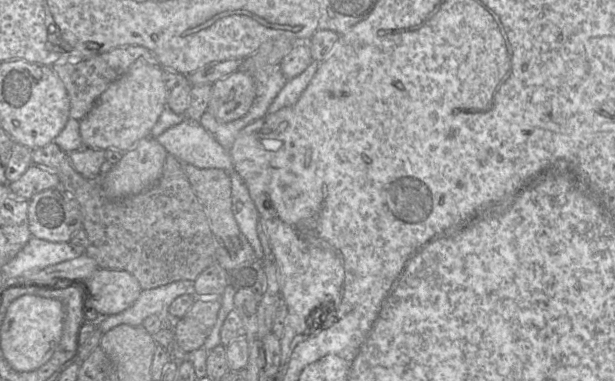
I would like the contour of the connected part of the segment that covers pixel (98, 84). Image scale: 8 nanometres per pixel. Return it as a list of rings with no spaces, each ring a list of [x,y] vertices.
[[[127,46],[76,61],[58,62],[50,67],[63,82],[70,101],[69,116],[82,120],[108,86],[122,76],[136,61],[160,66],[157,58],[143,46]]]

